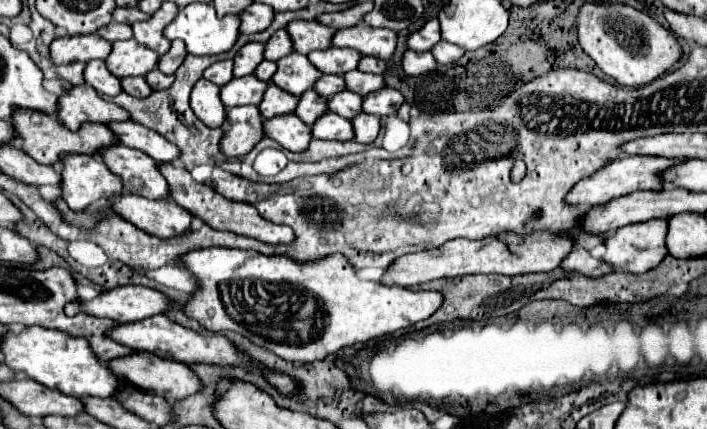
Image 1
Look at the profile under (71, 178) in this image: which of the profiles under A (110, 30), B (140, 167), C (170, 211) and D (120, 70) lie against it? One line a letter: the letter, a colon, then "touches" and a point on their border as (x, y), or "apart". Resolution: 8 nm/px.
A: apart
B: touches (110, 170)
C: touches (112, 196)
D: apart

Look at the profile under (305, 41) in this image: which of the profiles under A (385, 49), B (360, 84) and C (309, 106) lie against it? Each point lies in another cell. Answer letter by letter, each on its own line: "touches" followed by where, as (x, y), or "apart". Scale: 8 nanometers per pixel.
A: touches (331, 38)
B: apart
C: apart

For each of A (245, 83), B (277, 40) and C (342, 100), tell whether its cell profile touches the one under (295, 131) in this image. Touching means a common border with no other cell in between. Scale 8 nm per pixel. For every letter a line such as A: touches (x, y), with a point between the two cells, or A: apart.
A: apart
B: apart
C: apart

